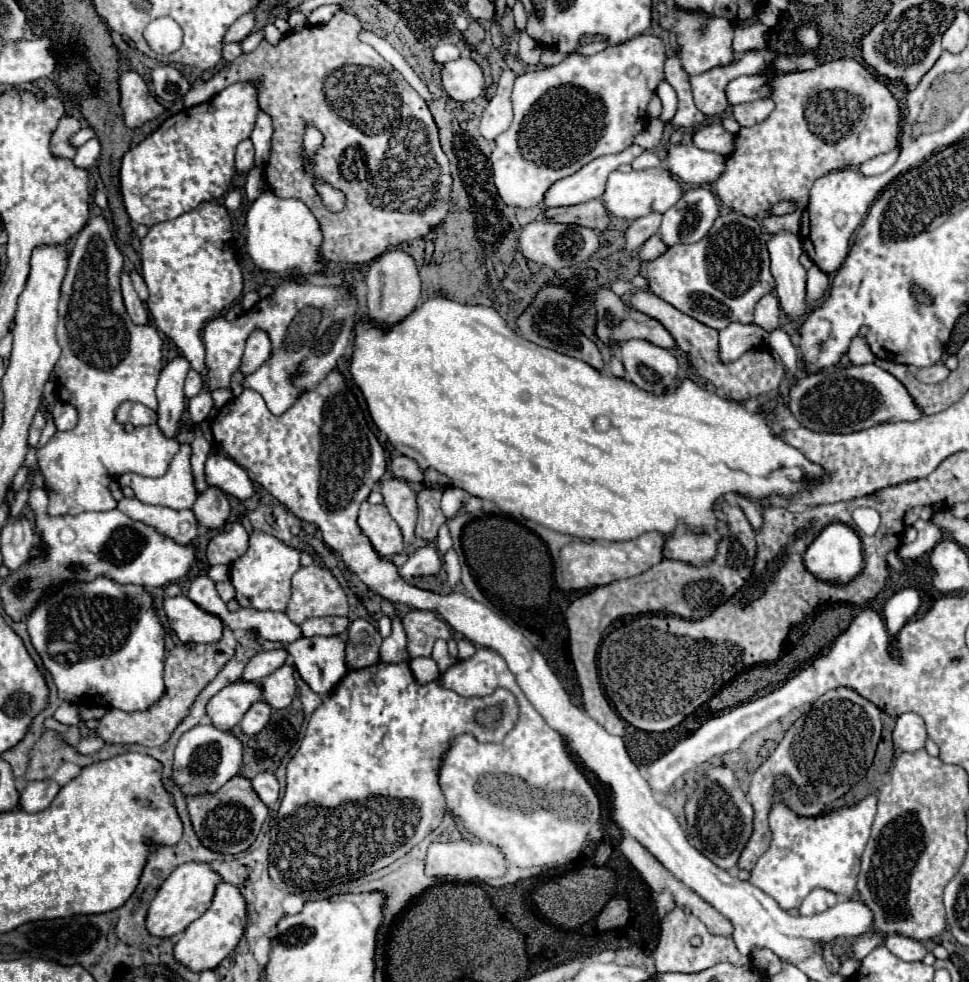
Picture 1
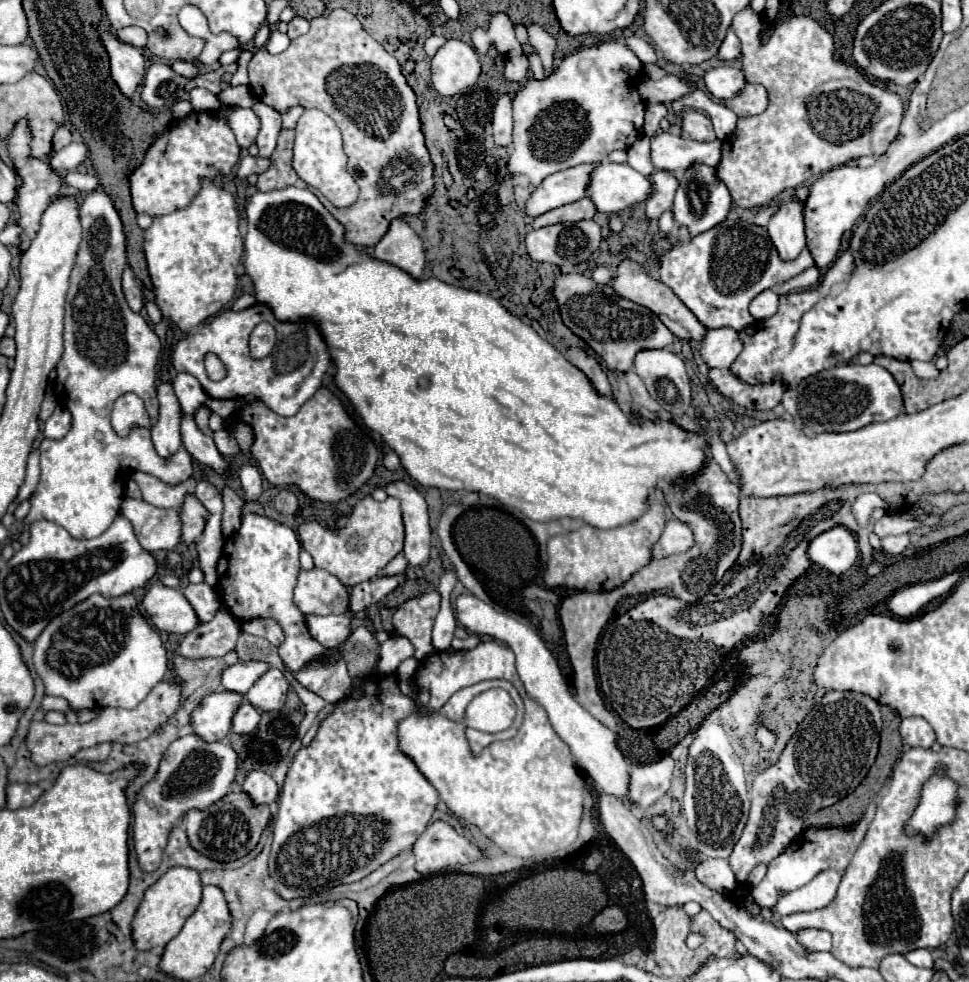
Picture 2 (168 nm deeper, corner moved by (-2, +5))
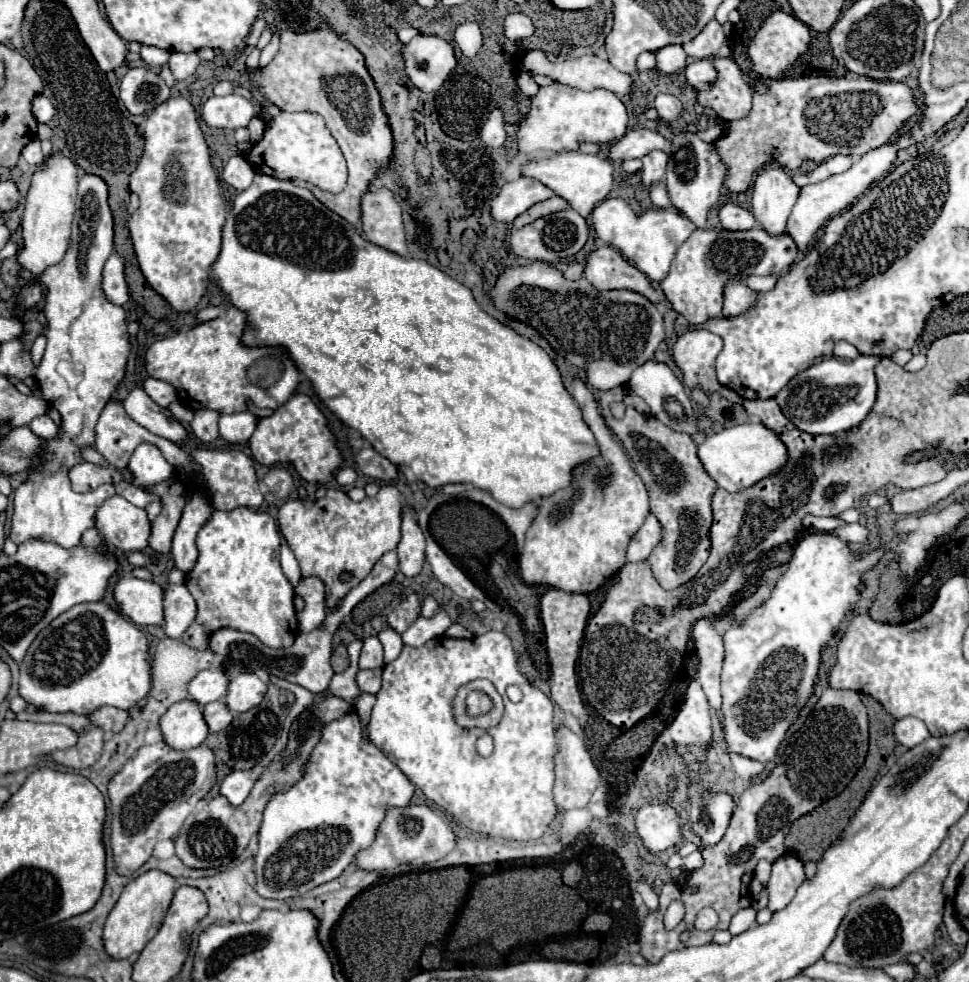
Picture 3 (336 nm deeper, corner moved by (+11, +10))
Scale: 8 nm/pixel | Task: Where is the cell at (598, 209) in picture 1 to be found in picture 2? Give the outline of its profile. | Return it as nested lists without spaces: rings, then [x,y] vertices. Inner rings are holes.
[[[581,198],[573,204],[565,204],[565,206],[559,206],[555,210],[549,210],[541,216],[537,216],[533,220],[533,228],[543,228],[543,226],[551,226],[551,224],[557,224],[557,222],[579,222],[579,220],[587,220],[587,218],[593,218],[595,216],[595,204],[589,200],[589,198]]]

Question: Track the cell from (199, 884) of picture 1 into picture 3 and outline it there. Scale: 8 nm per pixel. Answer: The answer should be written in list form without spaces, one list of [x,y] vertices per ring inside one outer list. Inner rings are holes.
[[[150,869],[142,873],[124,887],[118,903],[110,911],[104,925],[104,947],[110,957],[132,959],[146,947],[146,943],[158,933],[166,909],[170,909],[170,901],[174,899],[174,891],[176,891],[174,887],[176,887],[176,877],[158,869]]]

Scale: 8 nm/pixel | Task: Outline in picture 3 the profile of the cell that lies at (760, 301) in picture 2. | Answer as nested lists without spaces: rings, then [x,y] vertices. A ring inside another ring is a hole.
[[[736,281],[728,283],[724,287],[724,315],[726,317],[736,317],[746,313],[746,309],[752,309],[756,305],[758,293],[752,291],[748,285]]]

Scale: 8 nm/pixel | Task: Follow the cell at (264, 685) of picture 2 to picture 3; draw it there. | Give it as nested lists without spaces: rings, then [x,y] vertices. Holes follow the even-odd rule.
[[[240,673],[230,681],[226,705],[232,713],[244,713],[262,701],[268,683],[264,683],[256,673]]]

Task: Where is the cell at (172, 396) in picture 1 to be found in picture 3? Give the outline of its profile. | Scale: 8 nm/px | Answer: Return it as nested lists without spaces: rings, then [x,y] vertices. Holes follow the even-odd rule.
[[[138,445],[128,467],[134,473],[134,485],[138,487],[150,487],[174,475],[174,467],[158,453],[156,445]]]

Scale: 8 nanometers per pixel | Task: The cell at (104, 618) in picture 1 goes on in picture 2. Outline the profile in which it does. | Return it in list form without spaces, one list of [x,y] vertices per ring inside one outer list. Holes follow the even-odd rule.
[[[93,594],[87,602],[63,612],[59,618],[53,618],[47,624],[47,630],[33,644],[33,662],[35,672],[43,680],[45,694],[67,700],[71,710],[99,710],[99,708],[135,708],[147,698],[147,694],[163,680],[167,672],[167,652],[157,630],[147,624],[147,620],[137,610],[137,600],[133,594],[119,598],[103,598]]]

